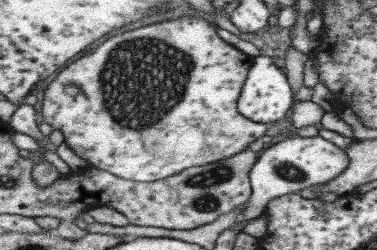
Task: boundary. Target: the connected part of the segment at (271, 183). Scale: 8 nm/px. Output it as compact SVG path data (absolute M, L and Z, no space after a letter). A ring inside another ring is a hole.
M297 135L269 146L249 172L252 194L248 206L236 217L236 223L259 217L266 210L266 205L277 197L302 194L312 191L318 185L330 183L332 179L342 175L349 162L348 153L343 148L319 135L313 137Z

